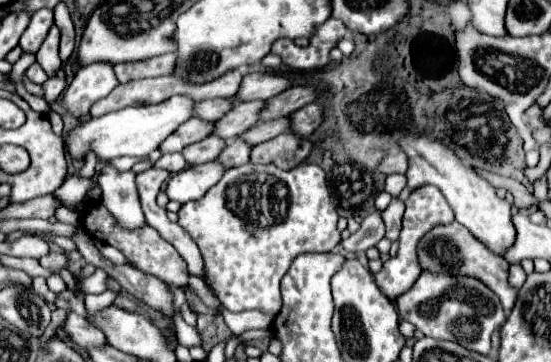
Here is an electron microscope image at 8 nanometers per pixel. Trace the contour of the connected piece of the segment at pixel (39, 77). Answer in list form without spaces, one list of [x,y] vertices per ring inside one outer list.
[[[37,62],[27,68],[25,76],[27,76],[31,82],[35,82],[35,84],[43,84],[43,82],[47,80],[47,74],[43,74],[43,70],[41,70],[41,66],[39,66]]]

